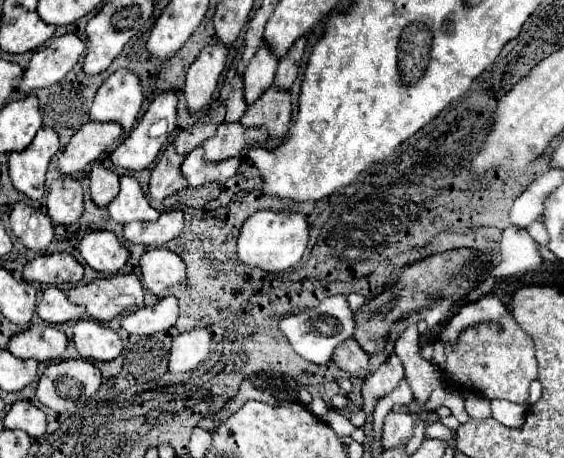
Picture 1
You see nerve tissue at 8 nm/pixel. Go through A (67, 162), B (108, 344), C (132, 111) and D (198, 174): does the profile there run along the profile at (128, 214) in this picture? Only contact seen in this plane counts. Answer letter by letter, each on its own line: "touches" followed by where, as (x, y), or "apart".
A: apart
B: apart
C: apart
D: apart

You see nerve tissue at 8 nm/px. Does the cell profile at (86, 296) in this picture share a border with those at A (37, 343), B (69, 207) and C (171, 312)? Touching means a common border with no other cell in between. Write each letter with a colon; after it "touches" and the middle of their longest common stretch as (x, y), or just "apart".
A: apart
B: apart
C: touches (133, 309)

